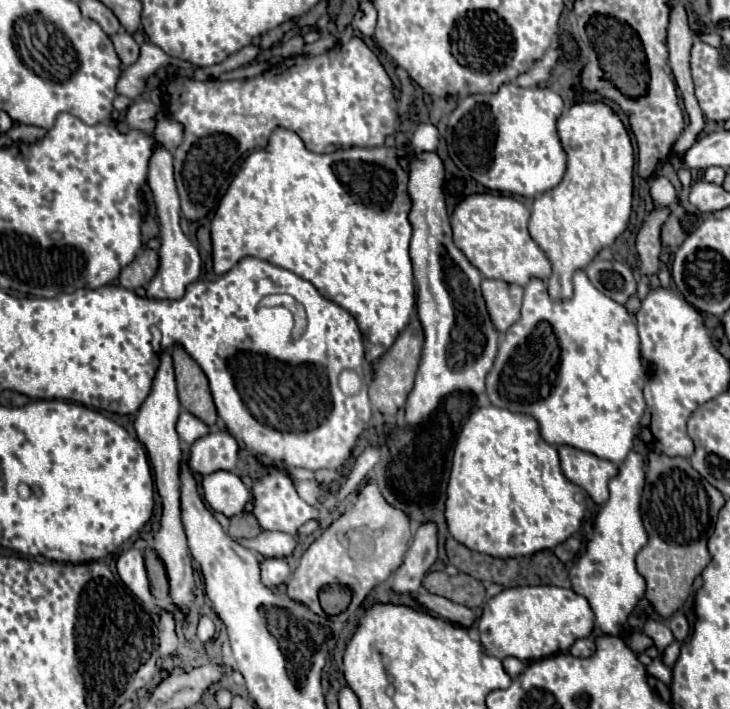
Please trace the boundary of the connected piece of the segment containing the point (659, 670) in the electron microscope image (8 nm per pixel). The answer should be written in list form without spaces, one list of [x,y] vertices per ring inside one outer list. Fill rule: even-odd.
[[[657,657],[657,659],[653,659],[649,665],[647,665],[647,673],[651,675],[651,677],[655,677],[655,679],[659,679],[659,681],[663,681],[665,685],[669,685],[671,683],[671,667],[667,667],[667,665],[663,665],[663,661],[661,661],[661,657]]]

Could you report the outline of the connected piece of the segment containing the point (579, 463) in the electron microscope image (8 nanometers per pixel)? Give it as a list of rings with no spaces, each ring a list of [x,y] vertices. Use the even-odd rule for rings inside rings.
[[[561,445],[557,451],[563,475],[571,483],[583,487],[597,505],[603,505],[609,497],[607,483],[619,471],[617,465],[571,445]]]

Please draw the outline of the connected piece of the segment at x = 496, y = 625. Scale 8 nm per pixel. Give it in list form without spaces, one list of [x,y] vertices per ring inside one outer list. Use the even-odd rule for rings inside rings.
[[[535,585],[503,589],[499,595],[489,599],[477,623],[477,631],[483,649],[493,657],[517,657],[529,661],[567,653],[577,639],[591,635],[593,625],[595,615],[589,613],[589,603],[583,595],[555,585]]]

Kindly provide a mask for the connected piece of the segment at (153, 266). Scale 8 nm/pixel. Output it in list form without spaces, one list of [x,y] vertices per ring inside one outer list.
[[[143,247],[141,253],[135,257],[135,261],[121,271],[119,283],[125,289],[147,287],[147,283],[155,277],[157,269],[159,269],[159,255],[157,255],[157,251],[153,251],[149,247]]]

